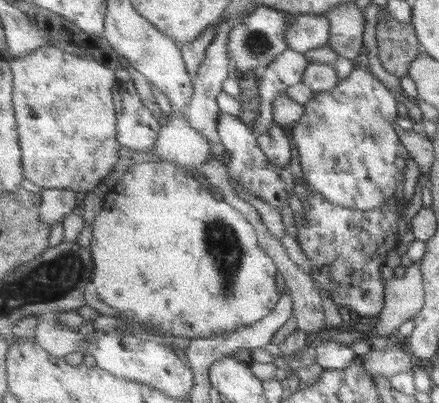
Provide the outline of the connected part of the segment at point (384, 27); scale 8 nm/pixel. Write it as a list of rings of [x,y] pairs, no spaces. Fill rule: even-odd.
[[[396,16],[377,27],[379,58],[386,70],[401,79],[410,75],[413,64],[423,51],[414,25],[400,23]]]

